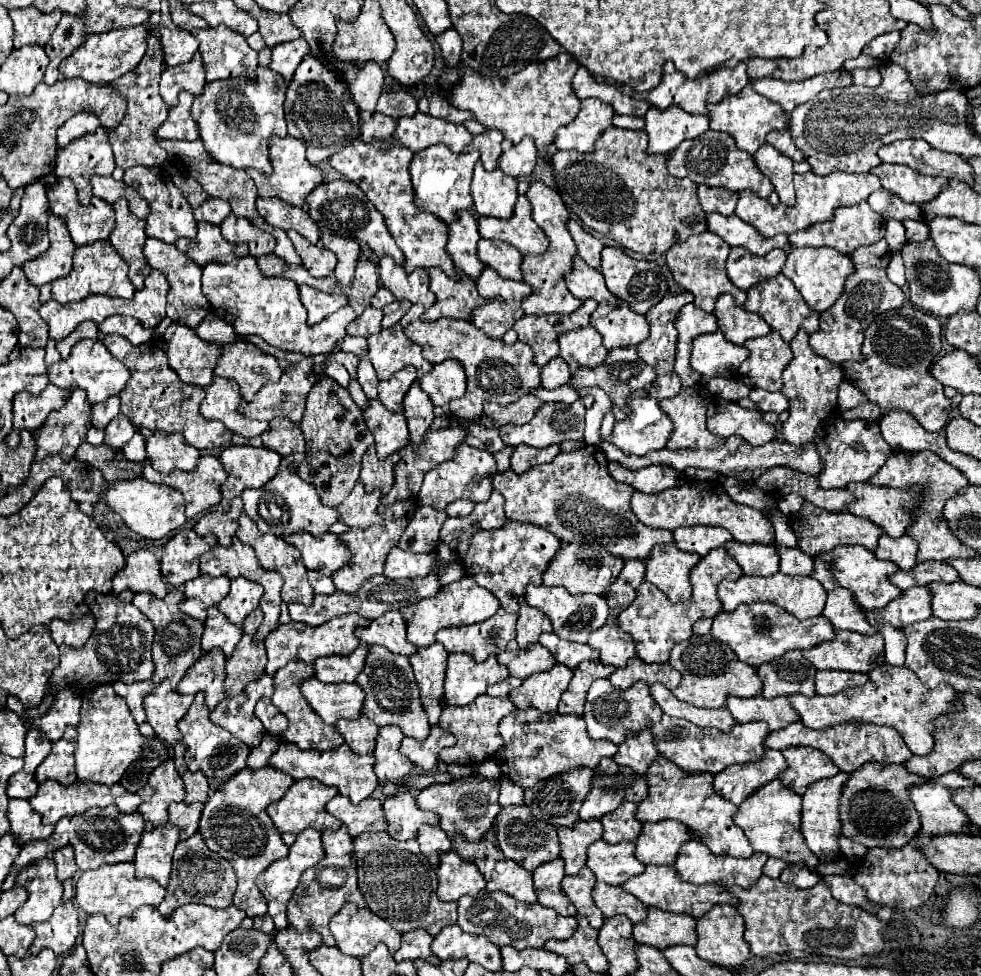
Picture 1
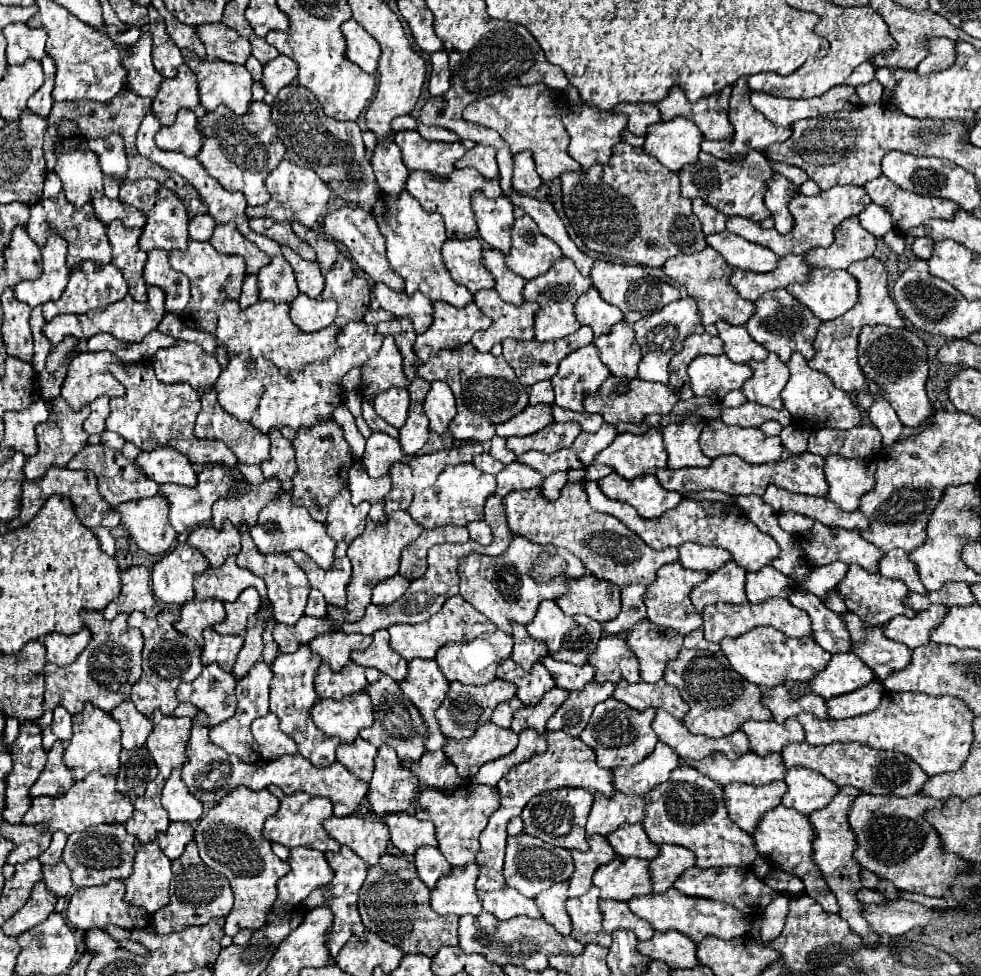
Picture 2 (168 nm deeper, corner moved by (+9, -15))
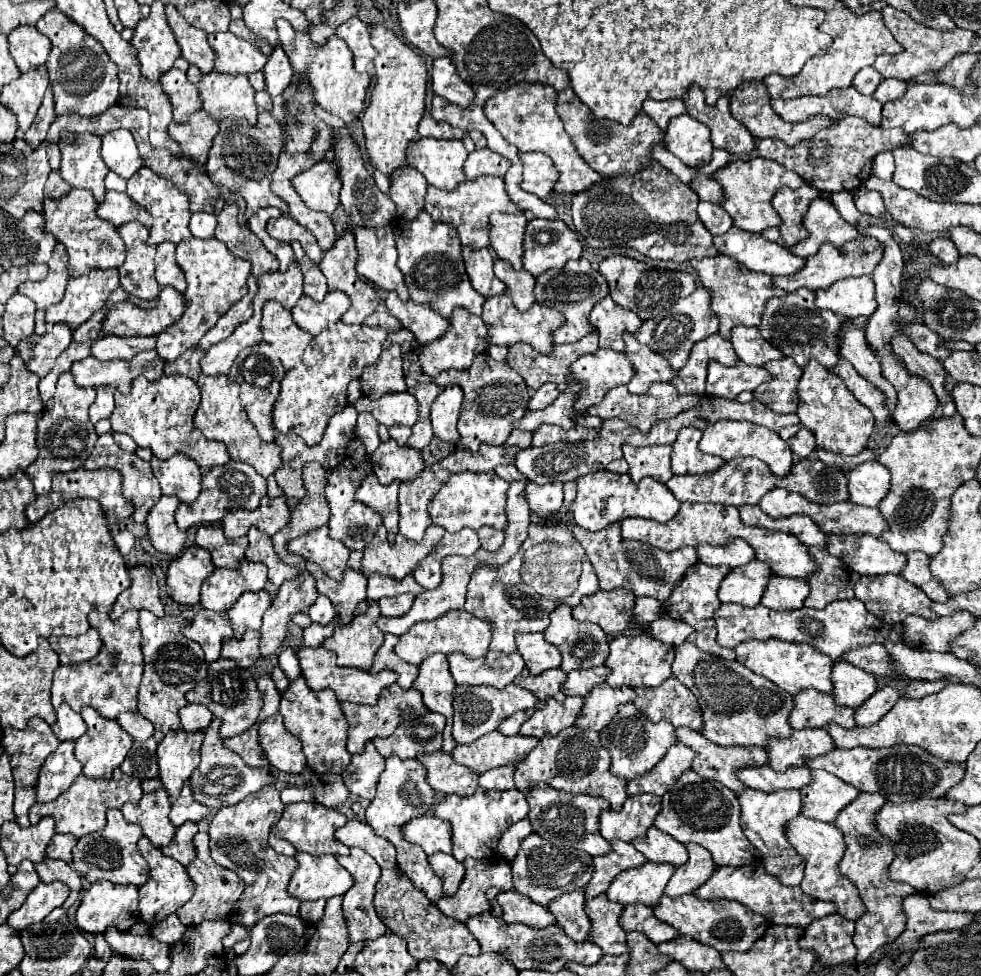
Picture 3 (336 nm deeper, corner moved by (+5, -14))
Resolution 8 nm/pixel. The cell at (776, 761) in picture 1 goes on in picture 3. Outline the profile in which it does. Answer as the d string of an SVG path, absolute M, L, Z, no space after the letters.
M746 788L740 796L740 806L742 806L742 830L746 834L746 838L760 850L762 854L762 862L764 868L776 876L784 886L798 886L804 878L804 860L796 854L794 846L790 846L790 842L786 840L786 824L790 820L794 820L796 816L800 816L802 810L802 800L800 800L800 792L798 790L778 790L778 792L760 792L760 790L752 790Z

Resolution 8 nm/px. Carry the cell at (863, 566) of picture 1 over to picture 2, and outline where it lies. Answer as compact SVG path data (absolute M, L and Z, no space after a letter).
M850 565L848 567L848 575L838 583L836 591L844 599L848 611L856 613L864 623L874 625L874 627L884 625L886 621L890 621L898 615L906 615L906 617L916 615L916 611L912 611L912 609L908 609L908 605L904 605L904 597L908 595L908 587L902 581L886 579L878 573L868 573L860 565Z

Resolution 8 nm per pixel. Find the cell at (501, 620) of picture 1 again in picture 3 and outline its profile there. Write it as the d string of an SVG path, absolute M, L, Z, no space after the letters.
M456 652L448 656L448 662L456 684L464 686L486 684L494 688L504 688L524 668L524 660L518 652L488 652L486 658L466 658L464 654Z

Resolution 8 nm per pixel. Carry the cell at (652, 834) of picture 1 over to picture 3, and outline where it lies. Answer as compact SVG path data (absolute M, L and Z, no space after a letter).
M688 844L686 846L688 852L690 852L690 860L676 868L674 876L670 878L664 894L670 896L670 898L676 898L676 896L684 896L684 894L692 894L696 888L700 888L712 874L714 870L718 868L712 860L712 854L698 846L698 844Z

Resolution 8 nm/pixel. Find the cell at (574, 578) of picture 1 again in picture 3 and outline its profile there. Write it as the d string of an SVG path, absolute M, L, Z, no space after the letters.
M598 590L592 596L586 596L574 610L574 618L580 622L594 622L598 624L606 634L622 634L628 630L644 632L650 628L650 624L640 626L632 624L632 608L634 608L636 596L628 590L612 590L604 592Z

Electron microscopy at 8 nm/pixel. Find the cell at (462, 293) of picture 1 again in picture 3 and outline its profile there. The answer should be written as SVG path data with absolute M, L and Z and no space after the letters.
M456 308L452 314L452 320L450 320L450 330L440 340L434 340L422 348L422 352L420 352L422 372L428 374L430 378L436 378L436 374L440 374L448 368L466 370L468 366L472 366L472 362L478 354L486 352L486 348L488 348L486 336L488 336L488 326L484 324L484 320L480 316L474 316L474 314L468 314L468 310Z

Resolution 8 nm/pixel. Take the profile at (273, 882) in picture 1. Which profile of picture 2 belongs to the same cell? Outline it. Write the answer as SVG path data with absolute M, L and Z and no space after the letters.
M294 847L288 857L290 871L278 881L278 897L272 905L272 915L284 915L294 905L304 901L310 891L332 881L334 871L326 863L324 853L310 847Z

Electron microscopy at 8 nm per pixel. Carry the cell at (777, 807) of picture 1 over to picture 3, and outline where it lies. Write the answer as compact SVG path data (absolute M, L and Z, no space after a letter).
M798 816L788 826L788 840L806 862L806 872L804 872L804 882L802 882L804 894L818 898L818 900L834 902L838 906L838 914L848 920L860 918L864 914L864 902L860 900L856 886L846 876L842 876L838 870L838 864L840 864L844 850L846 850L846 842L844 842L842 832L834 824L816 822L816 820L808 820L804 816Z

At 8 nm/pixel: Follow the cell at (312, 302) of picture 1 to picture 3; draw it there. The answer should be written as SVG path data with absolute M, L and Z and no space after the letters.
M328 292L322 302L312 300L310 296L302 296L292 310L294 322L316 336L342 318L342 314L350 308L350 298L344 292Z

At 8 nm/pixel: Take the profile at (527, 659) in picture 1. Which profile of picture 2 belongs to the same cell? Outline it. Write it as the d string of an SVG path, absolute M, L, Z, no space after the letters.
M510 659L498 665L498 677L516 685L516 697L524 705L534 705L542 695L554 687L554 679L542 663L534 663L530 671L522 671Z

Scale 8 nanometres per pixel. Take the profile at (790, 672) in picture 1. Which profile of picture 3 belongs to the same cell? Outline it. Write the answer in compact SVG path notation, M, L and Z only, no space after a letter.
M802 690L796 696L796 706L790 712L792 728L826 728L834 722L844 728L856 728L854 710L838 706L832 694L818 690Z

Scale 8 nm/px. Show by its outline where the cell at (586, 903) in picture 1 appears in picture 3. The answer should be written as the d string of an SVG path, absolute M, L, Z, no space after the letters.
M598 894L596 898L586 902L586 914L592 922L590 930L590 942L598 944L604 954L620 956L628 952L626 946L626 932L620 926L620 914L622 914L622 904L610 902L606 894Z

